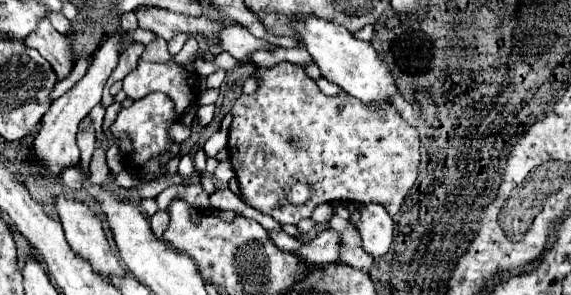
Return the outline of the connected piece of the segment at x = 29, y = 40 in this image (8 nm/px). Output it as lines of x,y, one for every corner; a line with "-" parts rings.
48,18
38,20
36,30
32,30
26,36
24,44
28,48
36,48
42,54
42,58
46,58
52,64
58,80
66,78
70,74
70,70
72,70
70,40
66,36
62,36
60,32
56,32
56,28
50,24

